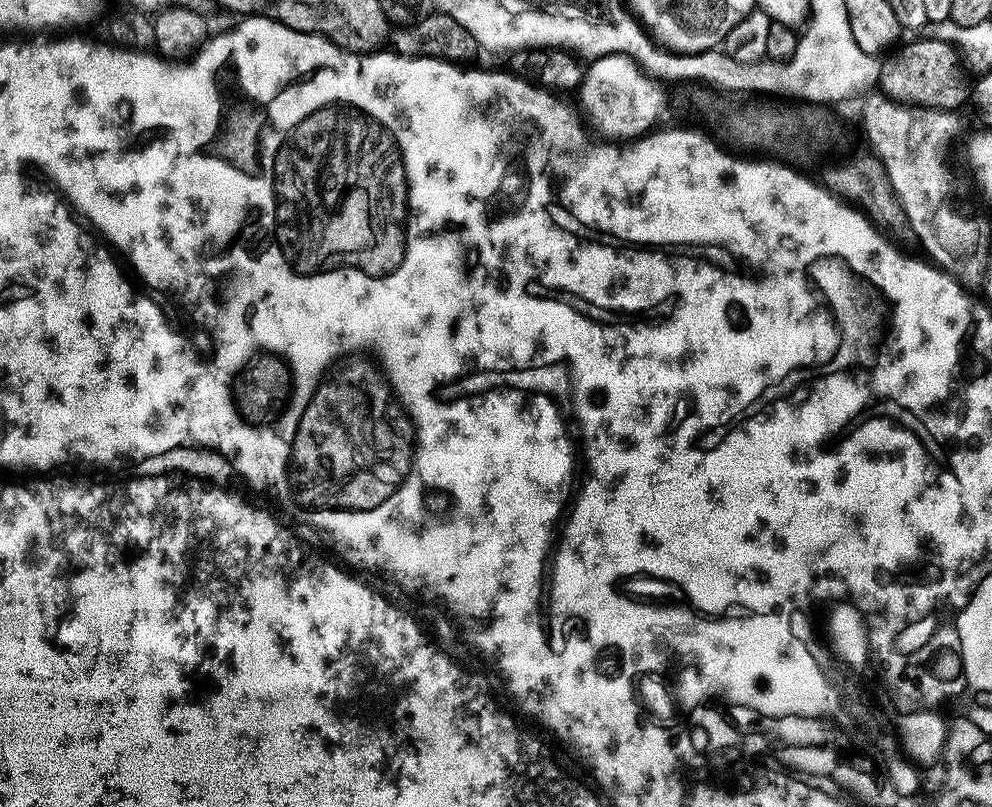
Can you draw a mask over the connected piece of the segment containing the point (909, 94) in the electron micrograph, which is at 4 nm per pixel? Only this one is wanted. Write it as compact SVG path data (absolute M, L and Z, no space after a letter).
M927 39L916 40L905 48L897 47L887 57L889 60L885 59L881 63L879 91L905 106L937 108L943 112L960 110L970 100L970 79L968 80L965 61L961 53L945 40Z

